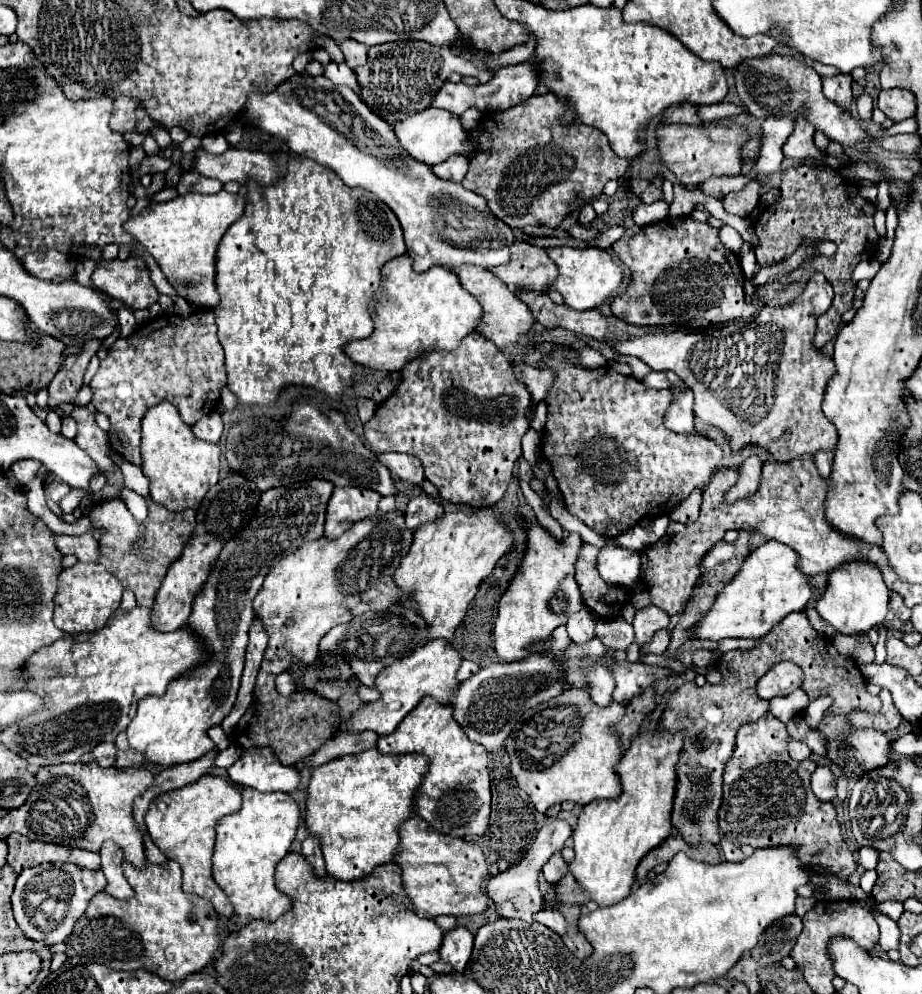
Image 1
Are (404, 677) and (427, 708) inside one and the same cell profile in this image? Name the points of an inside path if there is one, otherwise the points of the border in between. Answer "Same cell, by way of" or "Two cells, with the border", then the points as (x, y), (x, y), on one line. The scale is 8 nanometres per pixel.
Two cells, with the border (376, 737), (393, 733), (394, 729), (402, 722), (402, 719), (423, 698), (431, 697), (442, 705), (449, 704)

